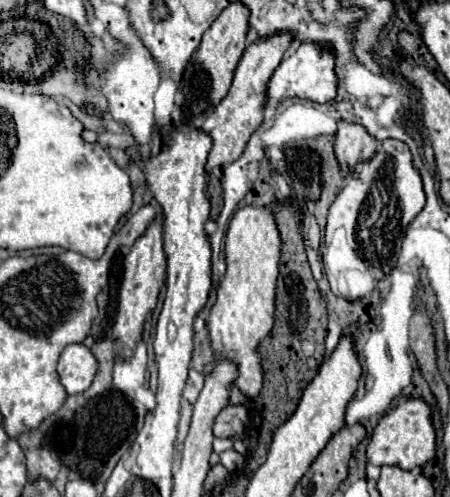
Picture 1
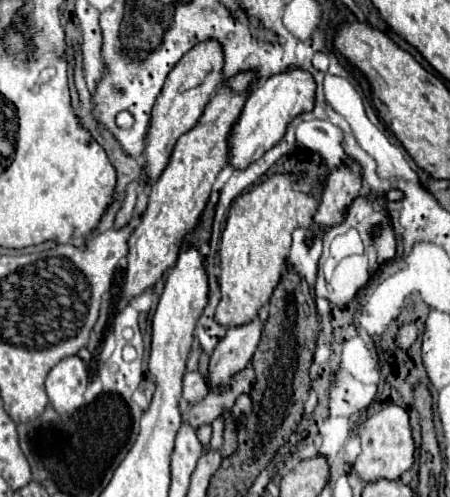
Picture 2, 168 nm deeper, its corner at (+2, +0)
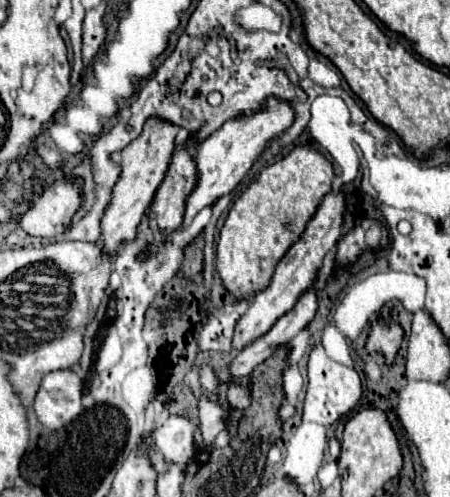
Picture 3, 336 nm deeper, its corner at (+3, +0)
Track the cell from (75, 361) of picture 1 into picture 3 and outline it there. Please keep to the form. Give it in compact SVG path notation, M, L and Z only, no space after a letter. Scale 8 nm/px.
M53 371L41 379L41 387L33 399L33 411L39 423L51 431L69 425L81 411L81 379L69 371Z

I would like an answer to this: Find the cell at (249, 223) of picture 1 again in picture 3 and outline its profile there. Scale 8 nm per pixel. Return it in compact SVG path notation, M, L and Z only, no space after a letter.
M311 143L295 145L281 161L275 161L269 167L265 167L259 173L259 177L233 201L217 243L217 271L229 293L247 299L249 295L259 293L269 285L277 263L289 251L289 247L301 239L321 199L331 191L333 179L335 179L335 169L323 153L313 149Z

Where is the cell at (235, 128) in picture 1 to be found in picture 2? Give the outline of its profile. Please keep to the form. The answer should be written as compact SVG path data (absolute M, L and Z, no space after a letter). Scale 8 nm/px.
M250 69L228 77L212 95L196 127L178 139L172 157L166 169L162 171L162 179L158 183L152 183L152 191L150 191L148 207L142 215L142 223L134 229L132 237L128 239L130 251L128 251L128 269L126 269L126 285L124 285L124 297L128 301L142 295L146 289L152 289L156 281L162 279L164 271L176 263L184 235L192 231L192 227L196 225L200 213L208 203L216 175L230 161L228 139L232 127L236 125L244 109L246 95L254 87L256 79L258 79L256 71Z

